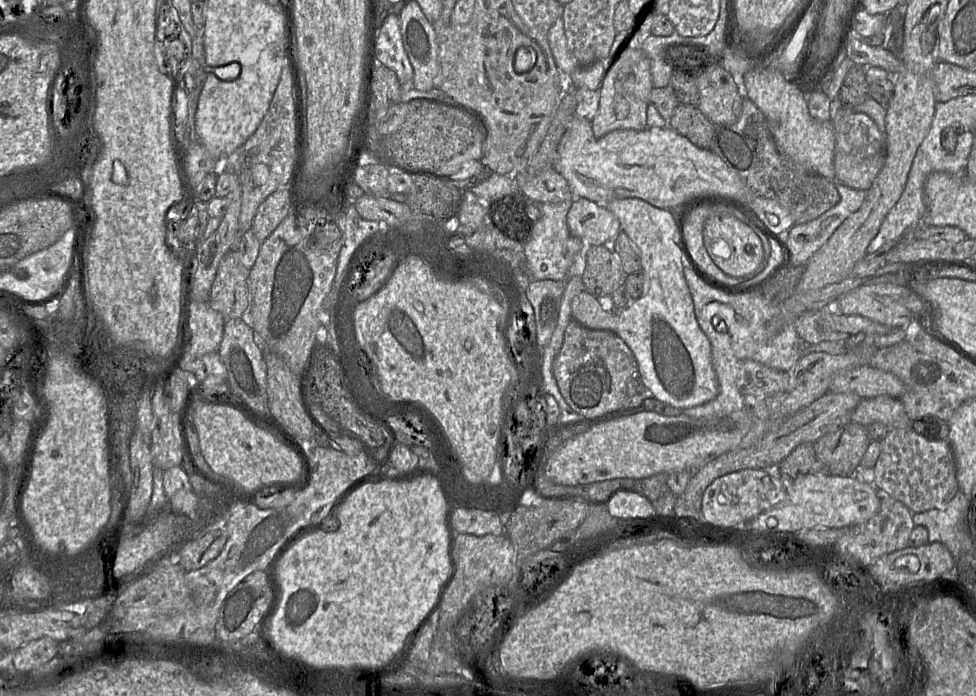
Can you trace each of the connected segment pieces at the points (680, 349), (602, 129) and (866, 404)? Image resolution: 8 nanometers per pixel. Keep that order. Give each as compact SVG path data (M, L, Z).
M615 198L609 209L620 222L641 257L641 272L644 276L644 292L640 298L618 312L616 334L628 345L638 363L638 374L652 397L679 409L693 408L714 399L719 393L719 382L712 364L711 344L700 328L690 290L684 276L684 267L689 265L681 245L681 230L678 215L639 198Z
M625 47L608 59L607 73L599 88L599 109L590 121L596 138L601 138L614 130L644 130L648 127L646 112L649 95L653 89L648 56L638 48Z
M887 396L862 399L851 413L850 420L864 427L879 422L889 429L911 428L913 422L901 401Z

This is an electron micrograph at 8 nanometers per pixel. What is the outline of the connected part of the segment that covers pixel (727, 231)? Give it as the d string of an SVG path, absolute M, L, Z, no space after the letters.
M733 215L709 217L703 226L703 243L711 259L724 273L742 279L750 279L766 267L771 249L771 241L765 235L759 238Z

